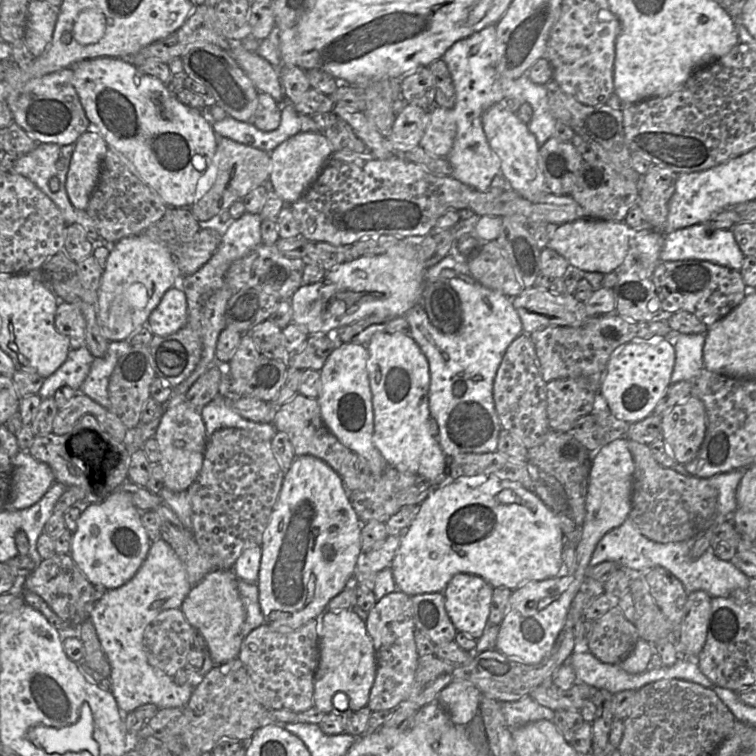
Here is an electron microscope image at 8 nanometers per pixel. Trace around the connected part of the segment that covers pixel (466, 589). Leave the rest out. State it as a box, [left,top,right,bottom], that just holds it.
[443,574,493,639]

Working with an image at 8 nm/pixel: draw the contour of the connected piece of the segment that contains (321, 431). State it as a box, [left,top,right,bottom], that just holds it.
[273,393,351,473]

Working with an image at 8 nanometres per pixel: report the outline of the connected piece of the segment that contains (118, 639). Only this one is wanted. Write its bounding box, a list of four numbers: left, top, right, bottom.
[90,537,194,714]

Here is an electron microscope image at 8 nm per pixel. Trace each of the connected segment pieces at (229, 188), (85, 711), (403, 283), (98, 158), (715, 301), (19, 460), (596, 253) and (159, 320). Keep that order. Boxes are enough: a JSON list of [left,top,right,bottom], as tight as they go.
[[190,137,271,223],[29,703,92,754],[290,245,427,334],[66,130,107,209],[651,260,749,327],[8,451,55,509],[546,218,633,274],[148,285,188,336]]

